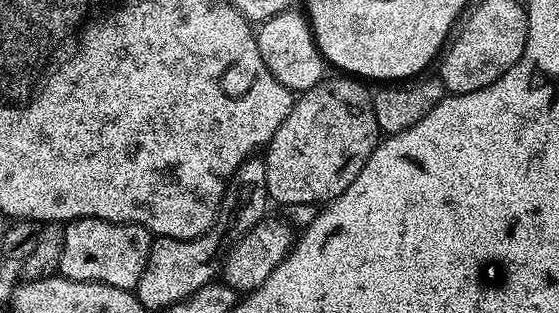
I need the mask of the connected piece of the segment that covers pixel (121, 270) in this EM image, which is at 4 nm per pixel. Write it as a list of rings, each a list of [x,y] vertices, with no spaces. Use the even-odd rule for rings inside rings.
[[[97,218],[72,220],[63,229],[58,275],[70,280],[101,282],[134,290],[141,282],[152,239],[152,233],[139,224],[122,224]]]

